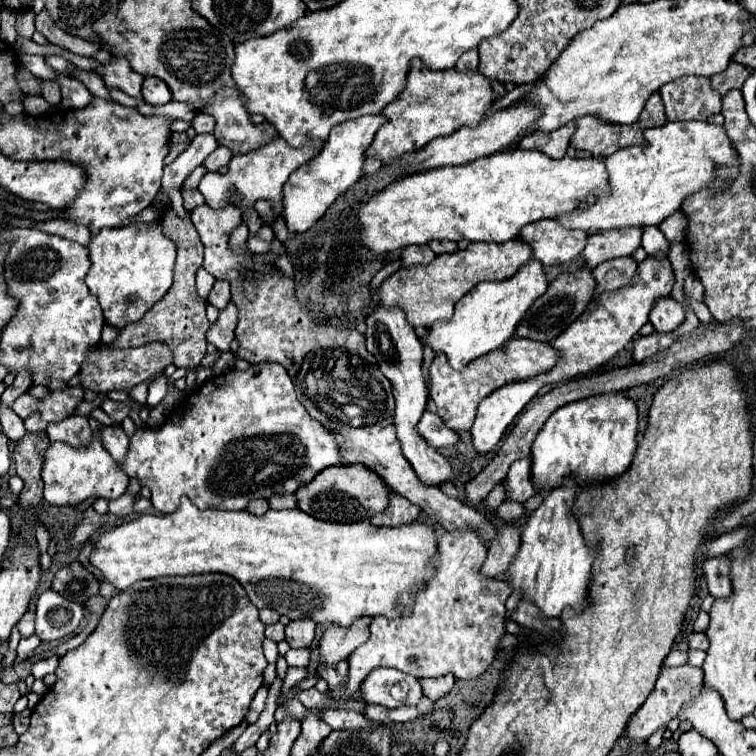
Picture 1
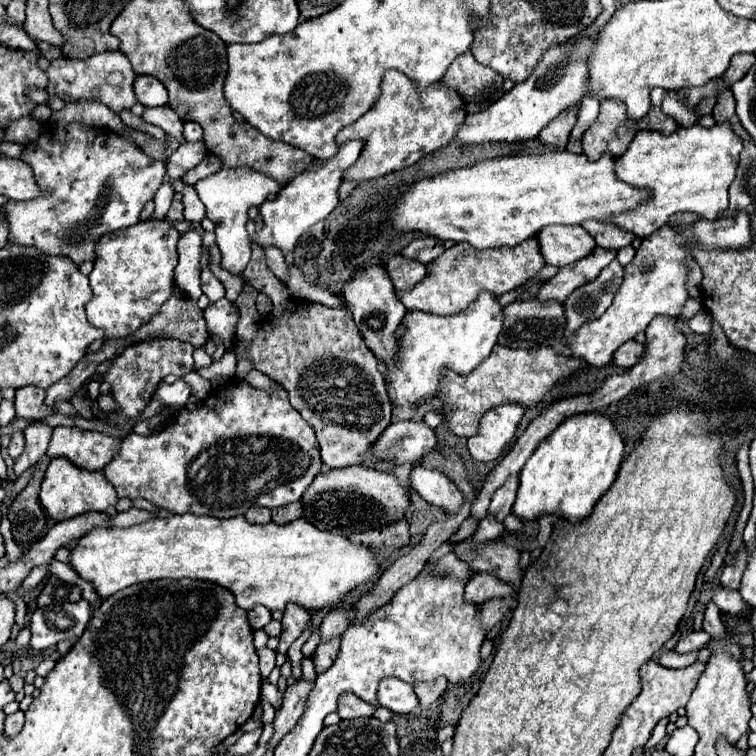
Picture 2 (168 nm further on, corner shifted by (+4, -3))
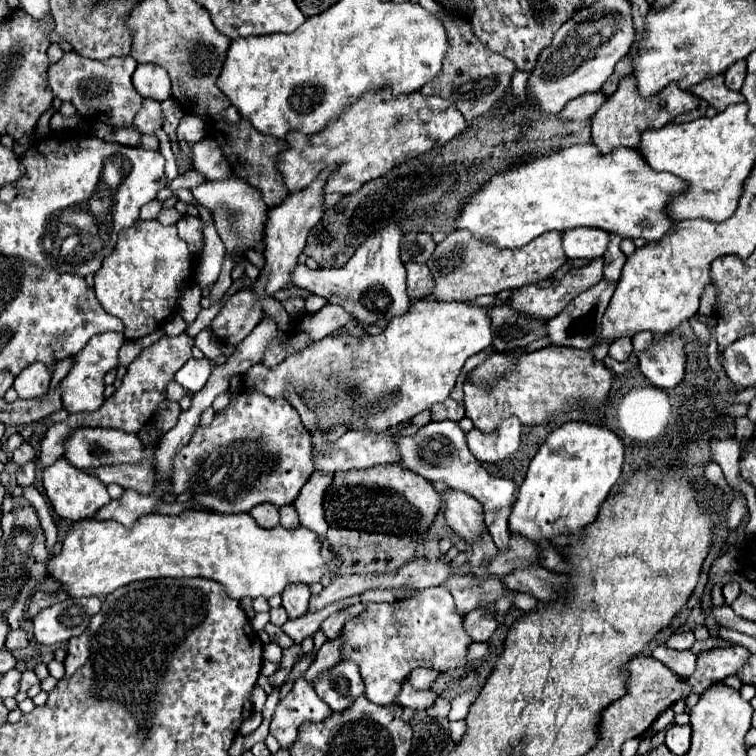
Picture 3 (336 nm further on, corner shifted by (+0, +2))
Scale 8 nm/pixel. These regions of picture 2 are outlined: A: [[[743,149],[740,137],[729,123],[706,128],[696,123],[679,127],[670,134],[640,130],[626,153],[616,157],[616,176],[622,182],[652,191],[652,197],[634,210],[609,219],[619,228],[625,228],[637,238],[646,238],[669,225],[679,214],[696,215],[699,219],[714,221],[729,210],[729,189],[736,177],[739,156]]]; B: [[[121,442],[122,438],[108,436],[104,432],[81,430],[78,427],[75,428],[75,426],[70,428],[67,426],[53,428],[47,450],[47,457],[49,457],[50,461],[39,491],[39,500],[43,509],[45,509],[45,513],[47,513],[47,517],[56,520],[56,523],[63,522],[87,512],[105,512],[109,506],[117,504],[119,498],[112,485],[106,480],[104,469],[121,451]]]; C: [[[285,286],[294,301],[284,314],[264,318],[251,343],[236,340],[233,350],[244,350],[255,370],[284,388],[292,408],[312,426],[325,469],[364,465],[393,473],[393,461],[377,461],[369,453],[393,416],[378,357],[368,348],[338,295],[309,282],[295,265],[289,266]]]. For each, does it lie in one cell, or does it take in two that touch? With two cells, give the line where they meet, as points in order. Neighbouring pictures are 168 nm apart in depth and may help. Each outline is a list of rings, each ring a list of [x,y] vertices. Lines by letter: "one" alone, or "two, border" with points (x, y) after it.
A: one
B: two, border (50, 460), (53, 457), (63, 456), (83, 469), (103, 471)
C: two, border (294, 300), (318, 302), (331, 307), (338, 306), (345, 309)

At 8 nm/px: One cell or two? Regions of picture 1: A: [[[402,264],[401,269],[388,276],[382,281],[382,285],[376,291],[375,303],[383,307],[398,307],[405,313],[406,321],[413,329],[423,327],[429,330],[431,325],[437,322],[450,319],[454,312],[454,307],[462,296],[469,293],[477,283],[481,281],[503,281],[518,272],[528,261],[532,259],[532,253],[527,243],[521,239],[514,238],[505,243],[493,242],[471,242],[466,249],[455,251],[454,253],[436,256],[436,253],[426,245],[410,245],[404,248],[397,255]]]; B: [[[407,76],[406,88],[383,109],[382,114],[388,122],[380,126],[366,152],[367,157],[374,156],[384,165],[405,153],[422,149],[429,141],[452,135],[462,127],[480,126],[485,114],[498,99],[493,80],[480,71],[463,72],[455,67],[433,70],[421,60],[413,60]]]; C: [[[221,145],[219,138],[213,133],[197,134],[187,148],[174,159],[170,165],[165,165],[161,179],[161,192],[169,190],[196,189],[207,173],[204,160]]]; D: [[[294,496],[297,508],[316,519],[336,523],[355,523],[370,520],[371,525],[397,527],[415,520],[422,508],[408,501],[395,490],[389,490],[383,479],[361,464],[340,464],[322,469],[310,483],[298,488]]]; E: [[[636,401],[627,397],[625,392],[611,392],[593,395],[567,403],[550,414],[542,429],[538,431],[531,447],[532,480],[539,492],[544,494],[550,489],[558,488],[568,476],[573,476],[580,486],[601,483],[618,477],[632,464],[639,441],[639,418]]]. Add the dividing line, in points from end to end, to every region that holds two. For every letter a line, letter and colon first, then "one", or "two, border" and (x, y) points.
A: two, border (437, 256), (426, 264), (412, 264), (402, 268)
B: one
C: two, border (203, 164), (200, 164), (183, 181), (183, 188)
D: two, border (390, 491), (388, 493), (387, 507), (376, 512), (369, 519)
E: one

